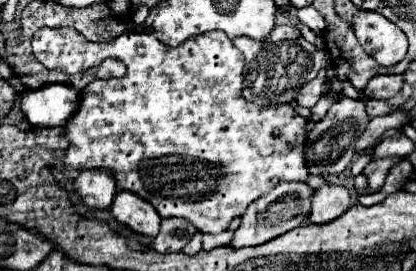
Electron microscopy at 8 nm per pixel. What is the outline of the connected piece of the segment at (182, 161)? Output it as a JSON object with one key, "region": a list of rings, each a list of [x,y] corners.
{"region":[[[138,25],[128,27],[114,43],[88,41],[76,29],[46,29],[44,27],[34,35],[32,49],[34,49],[34,57],[44,67],[56,69],[56,71],[62,71],[62,73],[82,73],[88,68],[96,67],[106,57],[116,56],[126,63],[126,75],[124,77],[106,79],[106,81],[96,79],[90,85],[86,85],[86,89],[80,93],[80,105],[76,107],[76,113],[64,125],[64,135],[72,141],[72,145],[62,155],[62,163],[68,169],[78,169],[78,171],[84,171],[84,169],[110,169],[114,173],[114,179],[116,179],[116,191],[136,193],[144,201],[152,203],[160,217],[184,217],[184,219],[192,221],[202,233],[222,233],[222,231],[226,231],[226,227],[230,225],[230,221],[234,217],[240,217],[252,201],[256,201],[262,195],[268,195],[278,183],[282,183],[282,181],[304,181],[304,177],[308,177],[308,169],[306,169],[306,163],[304,163],[306,119],[300,117],[288,103],[282,103],[282,105],[254,105],[254,103],[250,103],[250,101],[246,101],[242,97],[242,89],[244,89],[244,55],[220,31],[190,37],[180,47],[168,47],[168,45],[162,45],[152,33],[144,31],[142,27],[138,31]]]}

